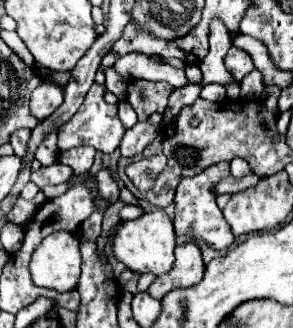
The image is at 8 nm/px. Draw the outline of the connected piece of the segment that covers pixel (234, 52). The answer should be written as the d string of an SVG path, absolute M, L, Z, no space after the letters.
M231 46L225 56L225 68L231 72L231 76L235 80L243 80L255 66L253 66L253 60L247 52L241 52L239 48Z

